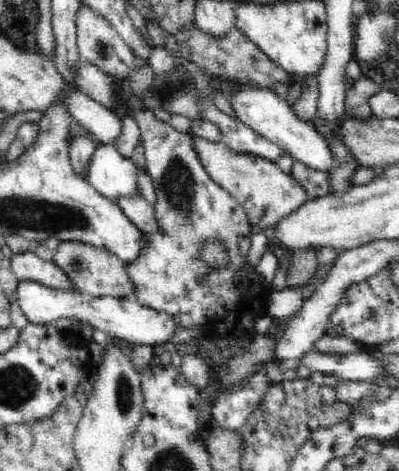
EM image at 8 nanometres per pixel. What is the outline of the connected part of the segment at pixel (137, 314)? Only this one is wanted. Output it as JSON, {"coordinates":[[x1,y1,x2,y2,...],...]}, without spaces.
{"coordinates":[[19,281,16,299,25,318,35,324,55,324,57,318,69,318,77,322,89,322,94,330,102,330,108,336,132,342,135,345,155,346,165,344,179,327,171,316,159,310,141,306,134,296,113,298,91,296,75,291,53,289,35,281]]}

